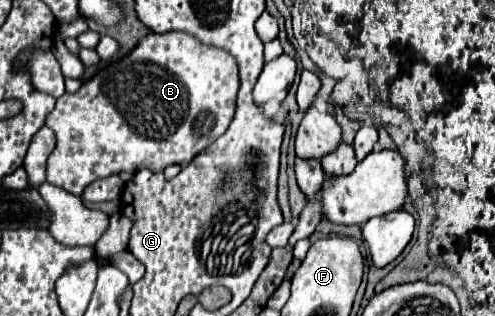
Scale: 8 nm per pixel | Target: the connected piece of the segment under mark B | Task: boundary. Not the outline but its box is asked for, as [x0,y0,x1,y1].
[45,32,239,196]

